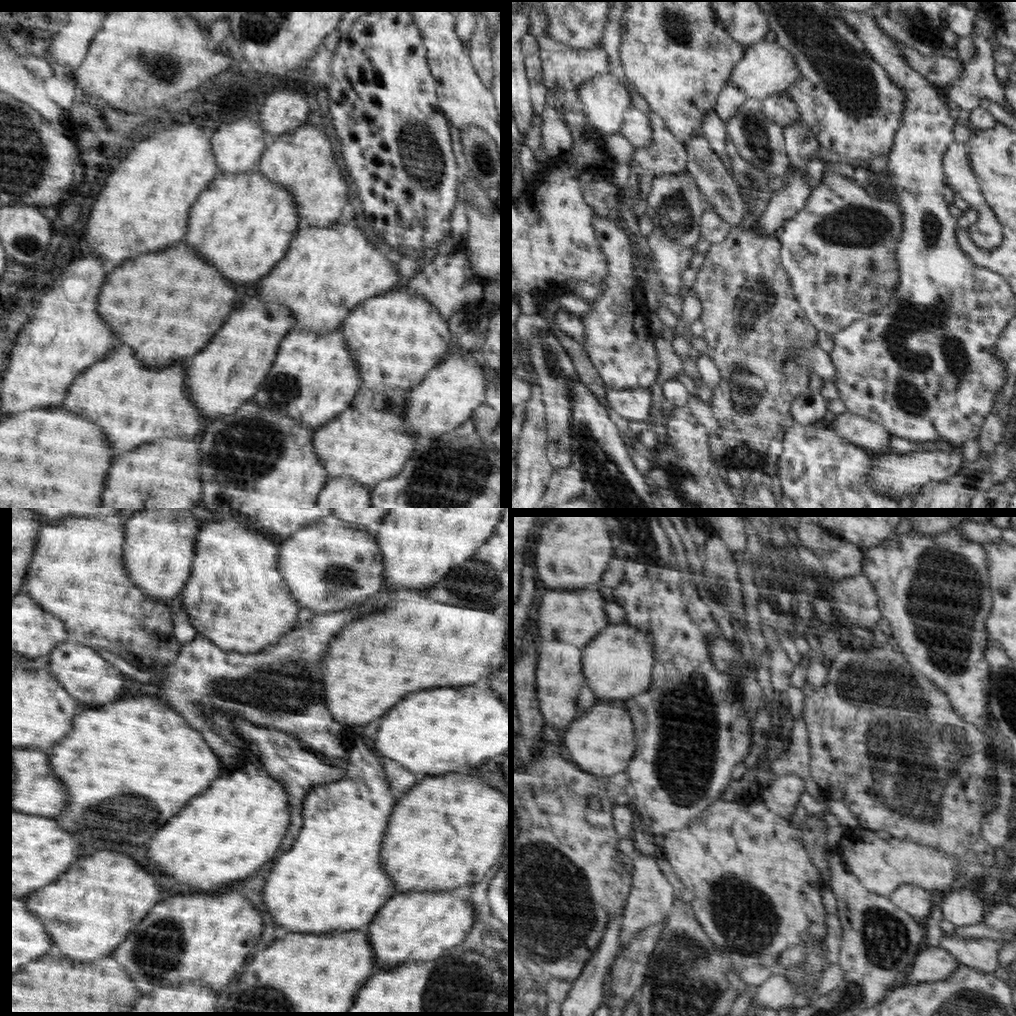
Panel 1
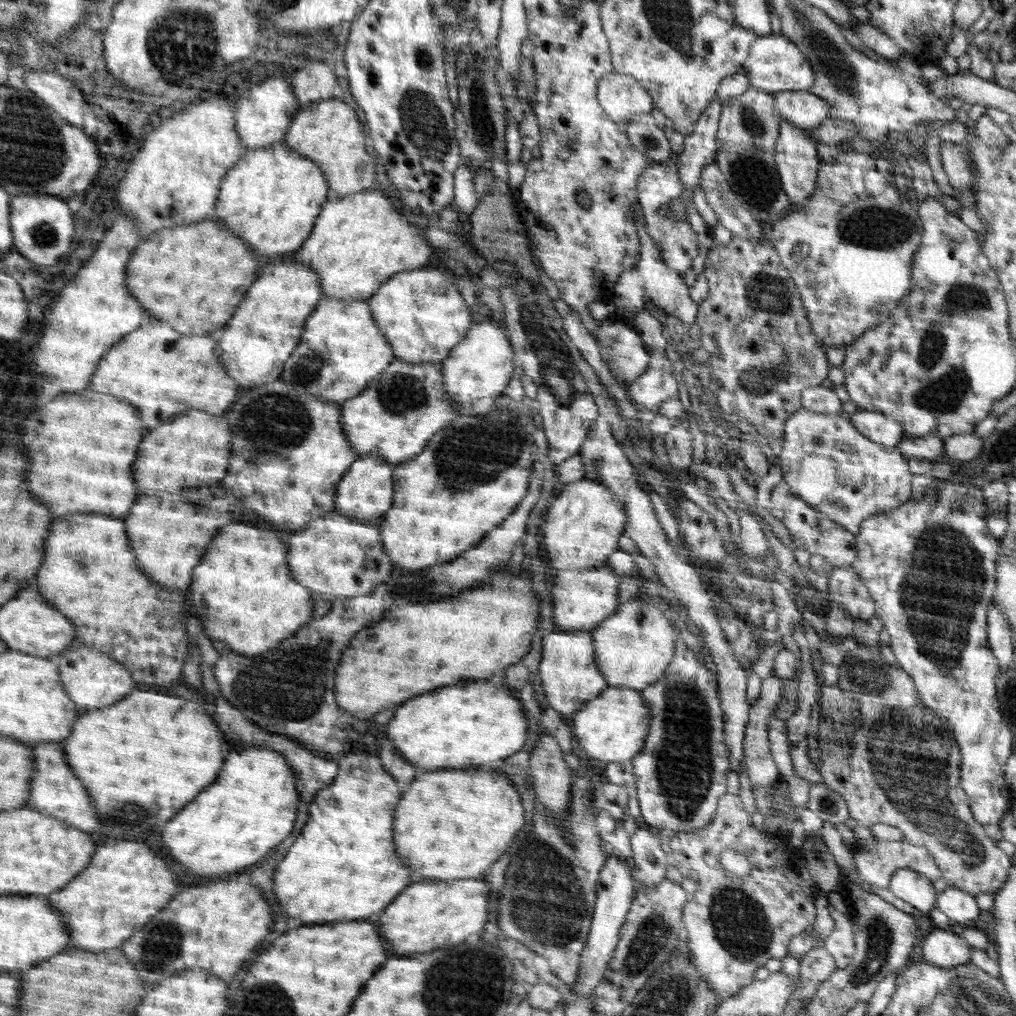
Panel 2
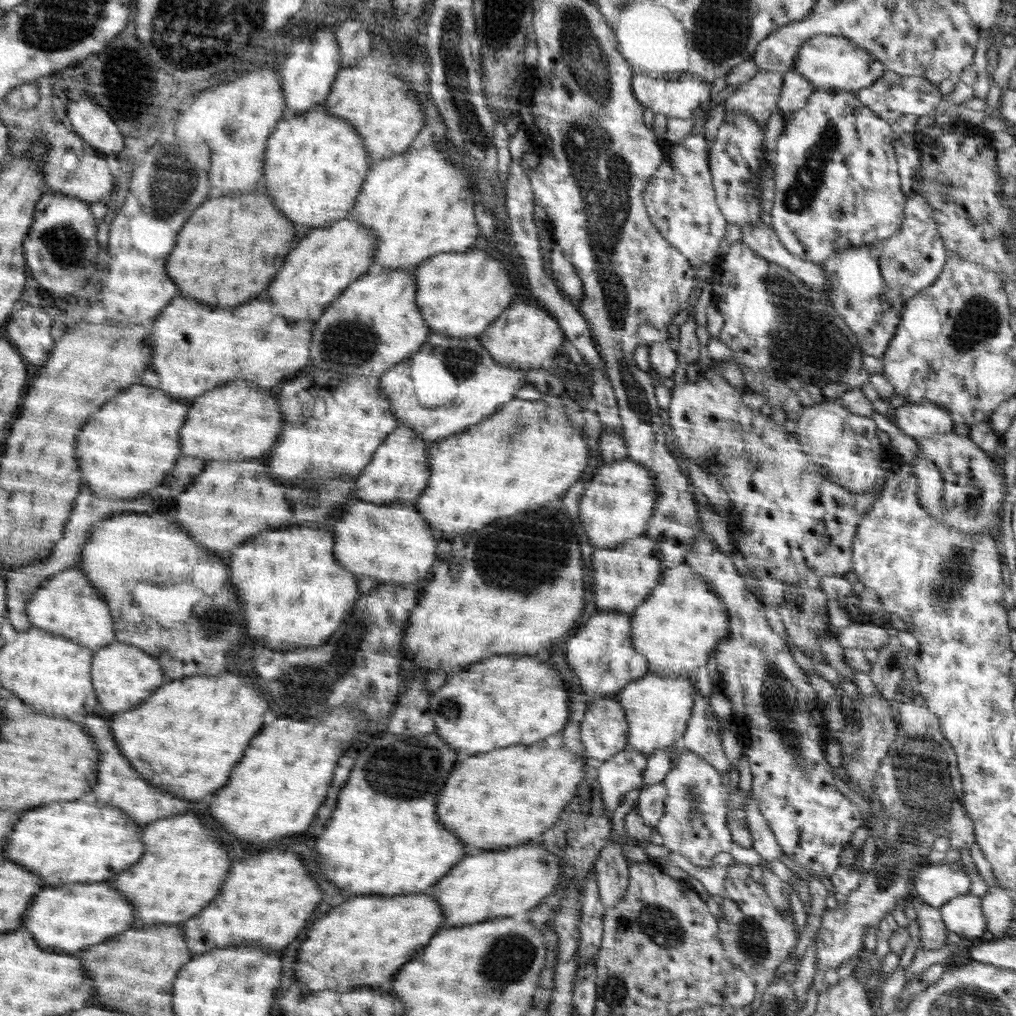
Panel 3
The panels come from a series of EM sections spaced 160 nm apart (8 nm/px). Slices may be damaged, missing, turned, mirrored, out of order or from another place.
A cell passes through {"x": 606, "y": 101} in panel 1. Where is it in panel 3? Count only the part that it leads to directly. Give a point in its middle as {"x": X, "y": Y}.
{"x": 689, "y": 98}

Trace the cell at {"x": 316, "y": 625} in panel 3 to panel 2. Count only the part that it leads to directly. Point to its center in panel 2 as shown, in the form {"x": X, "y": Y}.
{"x": 245, "y": 594}

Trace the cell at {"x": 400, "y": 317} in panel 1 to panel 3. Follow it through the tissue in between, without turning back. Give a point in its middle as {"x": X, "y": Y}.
{"x": 461, "y": 295}

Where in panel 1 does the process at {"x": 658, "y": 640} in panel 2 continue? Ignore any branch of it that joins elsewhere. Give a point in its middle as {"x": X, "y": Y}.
{"x": 619, "y": 663}

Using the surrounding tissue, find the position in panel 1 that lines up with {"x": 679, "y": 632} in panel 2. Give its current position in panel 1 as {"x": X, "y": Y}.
{"x": 684, "y": 641}

